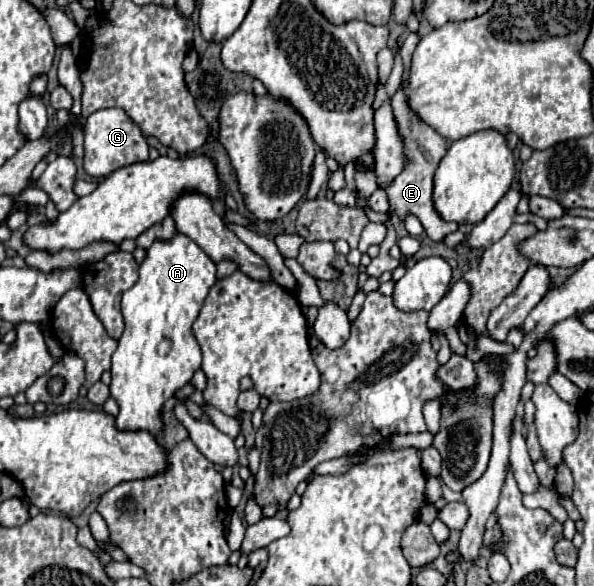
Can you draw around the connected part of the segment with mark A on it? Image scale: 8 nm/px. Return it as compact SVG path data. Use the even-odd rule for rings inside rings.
M176 234L170 242L154 242L152 248L148 248L148 256L140 264L138 282L122 296L122 316L124 316L126 328L112 356L110 396L120 406L120 412L116 416L118 430L130 430L130 432L146 430L152 436L156 436L164 428L164 422L162 422L164 402L172 398L180 388L190 384L194 372L200 370L202 352L192 332L192 324L202 308L204 298L208 296L214 284L216 284L216 264L188 236Z

